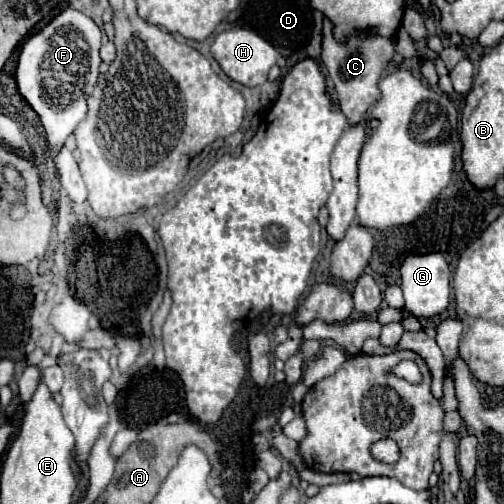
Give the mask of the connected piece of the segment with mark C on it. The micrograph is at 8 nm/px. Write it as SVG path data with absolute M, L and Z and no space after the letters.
M324 19L324 41L322 41L322 63L328 69L328 75L334 81L338 101L340 101L340 111L346 115L348 125L350 123L360 123L370 107L378 101L380 91L378 91L378 79L382 77L382 71L386 65L392 61L394 55L394 43L390 39L384 39L380 35L370 35L368 39L350 39L346 45L338 43L332 37L332 23Z

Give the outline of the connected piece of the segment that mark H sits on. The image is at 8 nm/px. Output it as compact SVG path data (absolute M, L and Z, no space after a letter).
M246 27L222 31L210 45L210 53L230 79L234 79L236 83L242 83L246 87L256 87L256 85L266 83L268 71L276 63L276 57L278 57L276 49L266 39L262 39L258 33L254 33L252 29L246 29Z

